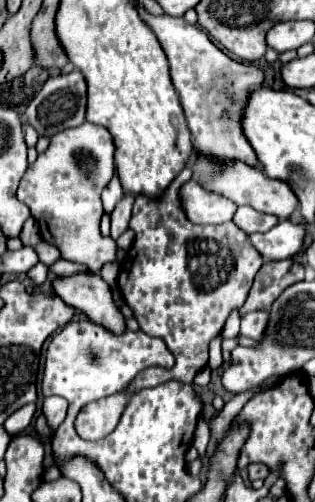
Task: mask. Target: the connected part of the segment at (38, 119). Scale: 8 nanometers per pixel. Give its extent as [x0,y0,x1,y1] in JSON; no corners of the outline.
[26,69,86,137]

